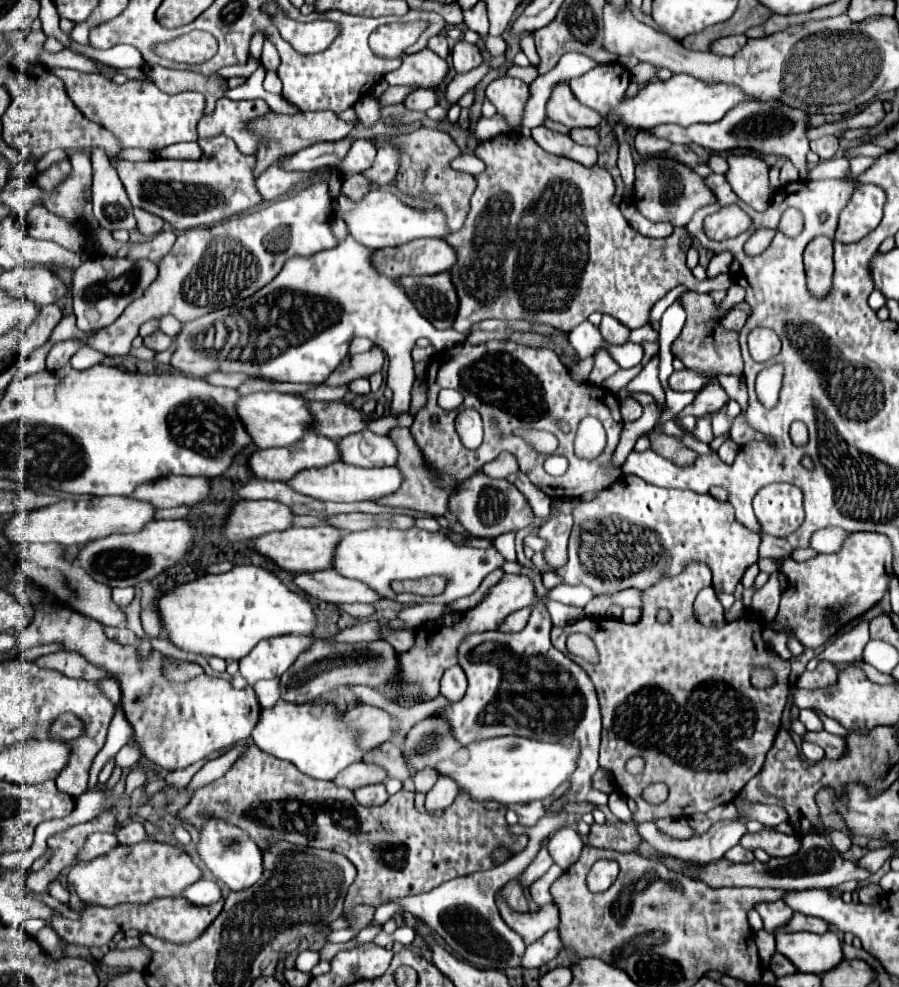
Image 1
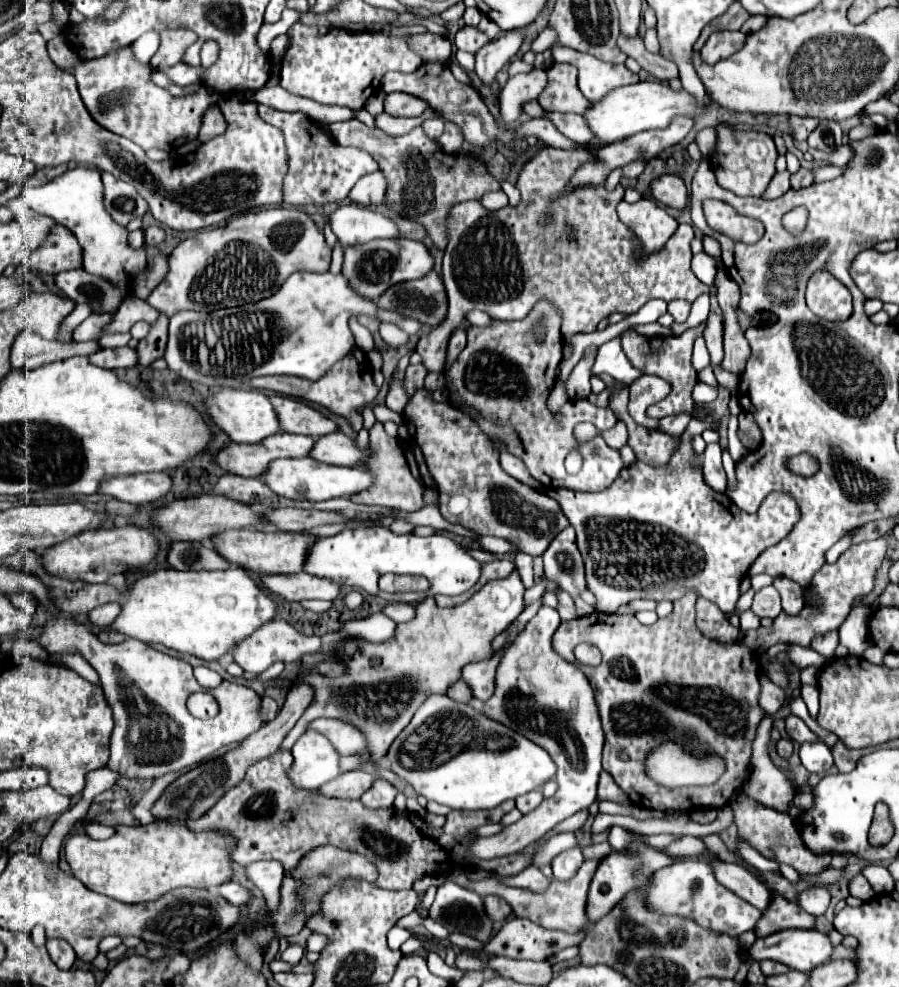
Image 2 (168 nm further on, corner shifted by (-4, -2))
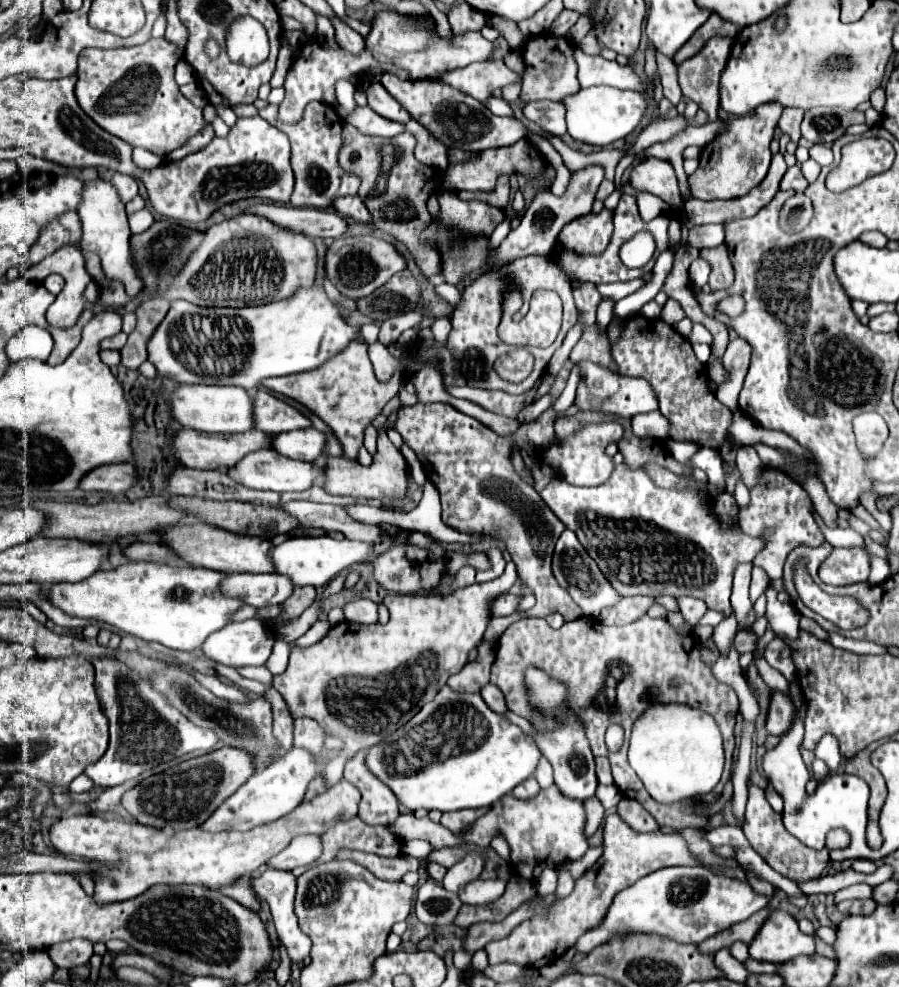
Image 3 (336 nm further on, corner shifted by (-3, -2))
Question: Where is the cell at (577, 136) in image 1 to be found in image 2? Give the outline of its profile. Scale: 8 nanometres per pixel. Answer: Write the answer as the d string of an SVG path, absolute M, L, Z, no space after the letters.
M545 112L543 118L549 120L549 122L553 122L553 126L555 126L563 136L567 136L569 140L573 140L573 142L577 142L577 144L587 144L587 142L593 140L591 130L587 130L587 124L585 124L583 118L577 116L577 114Z

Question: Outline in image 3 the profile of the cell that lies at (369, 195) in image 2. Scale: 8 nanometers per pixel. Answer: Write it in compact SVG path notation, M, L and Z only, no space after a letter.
M358 194L354 196L342 196L334 202L334 208L340 210L340 214L358 220L358 222L368 222L370 220L370 212L366 210L366 204L362 202L362 198Z

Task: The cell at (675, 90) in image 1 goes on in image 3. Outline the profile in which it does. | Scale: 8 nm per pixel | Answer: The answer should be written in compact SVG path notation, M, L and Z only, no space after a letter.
M592 86L566 98L564 106L566 106L568 134L574 140L594 144L594 146L608 146L620 138L626 138L630 132L636 130L636 126L640 126L640 118L648 110L648 100L644 98L642 92L636 92L636 90Z

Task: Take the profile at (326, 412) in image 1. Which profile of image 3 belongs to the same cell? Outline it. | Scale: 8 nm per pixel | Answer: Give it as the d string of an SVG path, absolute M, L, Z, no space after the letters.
M258 390L254 398L254 426L266 434L280 434L310 428L312 422L284 400L266 390Z

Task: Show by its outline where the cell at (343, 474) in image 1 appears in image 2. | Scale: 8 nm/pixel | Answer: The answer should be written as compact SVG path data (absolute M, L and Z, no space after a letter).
M279 458L267 466L263 476L259 476L263 484L267 484L275 494L291 500L329 500L329 498L349 498L371 486L371 476L363 468L347 468L347 466L331 466L315 462L313 458Z

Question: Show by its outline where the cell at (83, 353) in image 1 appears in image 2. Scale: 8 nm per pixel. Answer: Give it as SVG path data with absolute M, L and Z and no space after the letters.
M123 346L123 348L103 348L99 352L95 352L93 356L89 356L89 360L95 366L101 368L129 368L137 364L137 354L133 348Z

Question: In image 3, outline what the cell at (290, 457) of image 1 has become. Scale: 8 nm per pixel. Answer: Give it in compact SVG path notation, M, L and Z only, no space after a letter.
M182 430L182 434L174 436L174 450L178 460L186 468L206 468L206 470L222 470L234 468L246 454L258 452L264 448L272 448L272 436L260 430L250 430L242 434L208 434L196 430Z

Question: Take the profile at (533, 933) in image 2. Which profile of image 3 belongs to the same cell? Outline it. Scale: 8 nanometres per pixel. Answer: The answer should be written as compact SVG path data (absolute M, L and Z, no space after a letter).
M608 814L606 824L604 824L604 854L596 860L596 864L584 872L582 878L576 880L576 886L570 896L562 898L550 918L532 918L524 920L520 926L516 926L506 938L488 942L486 952L490 964L500 964L500 962L514 962L526 968L542 968L546 964L556 962L584 932L596 928L602 924L602 918L606 916L614 896L632 886L638 878L656 872L658 868L668 868L668 866L702 866L712 870L718 876L724 878L734 878L740 882L746 882L744 870L738 868L712 868L702 864L690 850L686 840L678 832L636 832L632 830L618 814Z

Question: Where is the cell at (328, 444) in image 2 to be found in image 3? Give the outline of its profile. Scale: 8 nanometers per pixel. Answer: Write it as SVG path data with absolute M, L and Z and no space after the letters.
M306 428L306 430L292 430L292 432L282 432L274 438L274 450L296 460L306 460L306 462L316 462L326 458L326 444L328 438L324 432L316 428Z

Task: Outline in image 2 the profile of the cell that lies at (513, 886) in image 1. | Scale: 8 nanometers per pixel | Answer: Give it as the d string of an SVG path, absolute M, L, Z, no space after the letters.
M485 896L483 898L483 906L485 906L485 912L487 916L497 922L497 920L507 920L511 916L511 906L499 898L499 896Z

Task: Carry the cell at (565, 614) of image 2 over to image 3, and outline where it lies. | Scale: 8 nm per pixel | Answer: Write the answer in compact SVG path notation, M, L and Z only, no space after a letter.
M416 404L402 406L394 430L400 432L404 442L420 454L426 476L440 492L442 520L462 532L488 534L500 538L510 552L518 576L534 590L536 606L524 612L530 618L544 618L550 612L560 612L564 620L582 616L566 590L558 586L552 576L550 562L554 544L564 532L560 518L542 502L534 486L520 480L510 460L510 444L541 451L555 435L554 410L546 410L534 422L522 424L512 436L498 436L472 416L454 410L450 404Z

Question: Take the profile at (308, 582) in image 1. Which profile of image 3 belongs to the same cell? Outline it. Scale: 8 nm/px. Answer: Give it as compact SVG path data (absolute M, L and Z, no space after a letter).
M230 574L222 586L228 596L240 596L256 608L282 604L294 592L294 582L282 574Z

